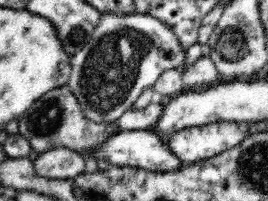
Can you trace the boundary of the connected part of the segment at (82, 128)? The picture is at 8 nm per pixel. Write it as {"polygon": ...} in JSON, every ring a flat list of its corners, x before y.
{"polygon":[[65,85,41,96,17,119,18,132,27,139,30,147,37,153,53,150,53,148,69,148,75,151,90,149,119,132,114,130,114,123,97,124,87,120,81,112,77,99]]}

